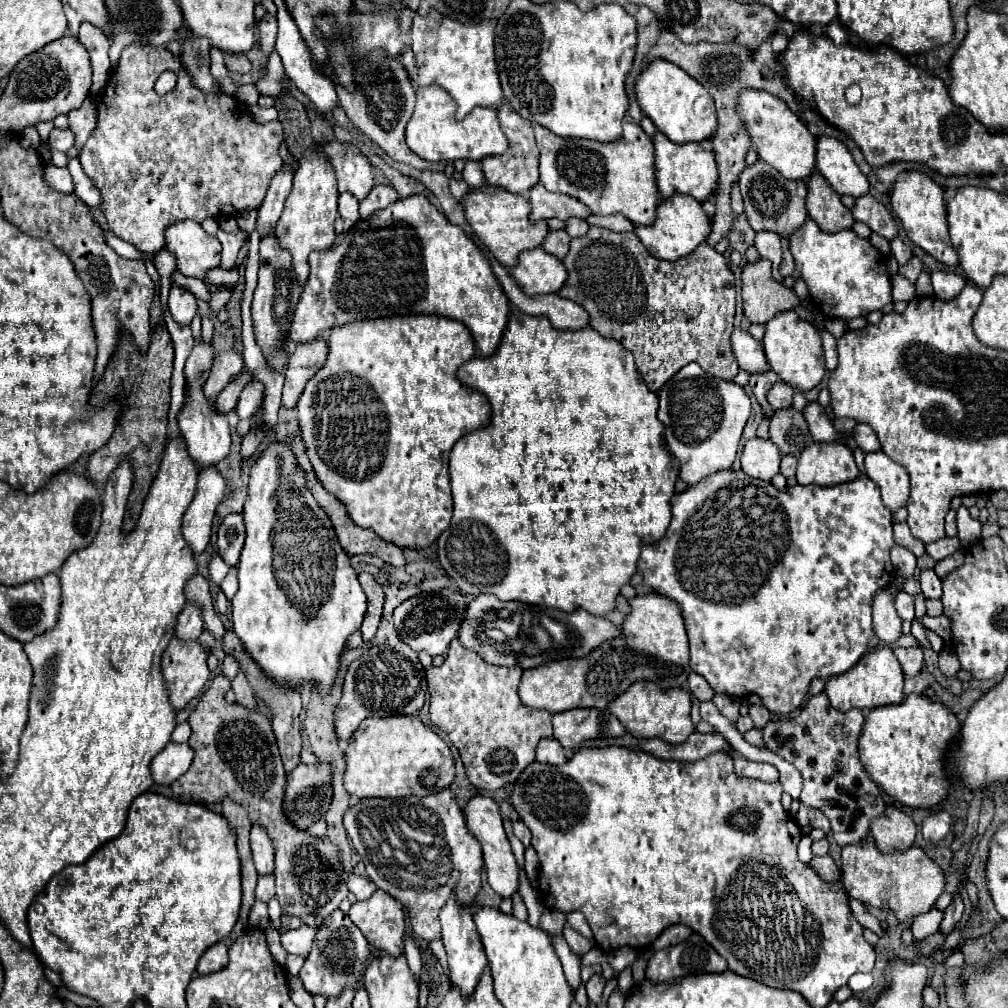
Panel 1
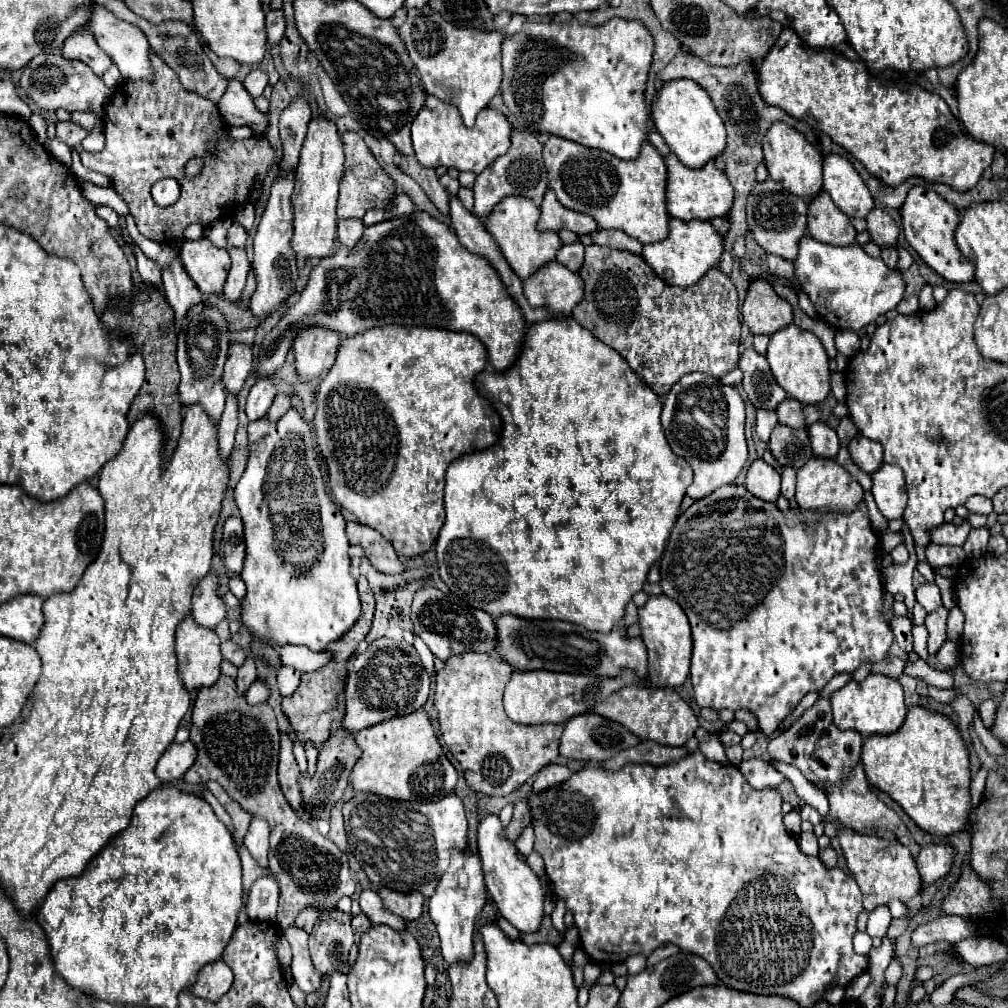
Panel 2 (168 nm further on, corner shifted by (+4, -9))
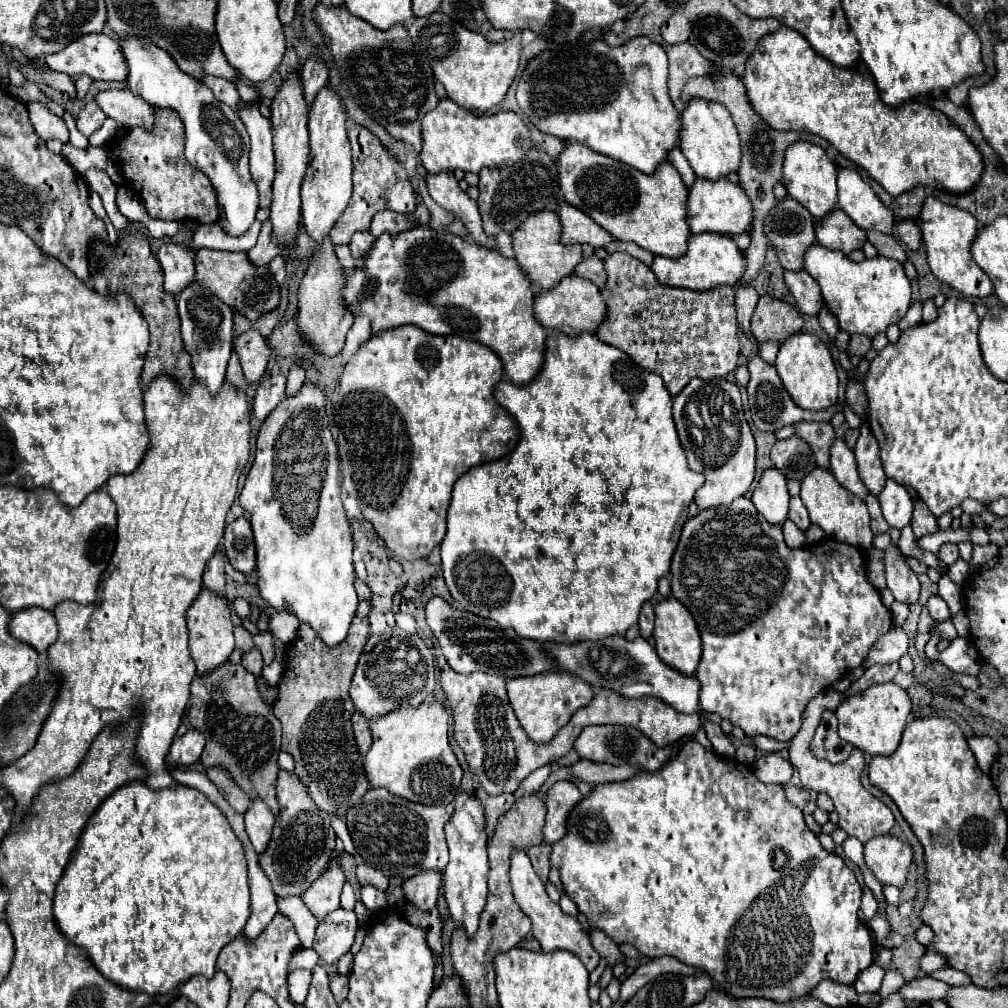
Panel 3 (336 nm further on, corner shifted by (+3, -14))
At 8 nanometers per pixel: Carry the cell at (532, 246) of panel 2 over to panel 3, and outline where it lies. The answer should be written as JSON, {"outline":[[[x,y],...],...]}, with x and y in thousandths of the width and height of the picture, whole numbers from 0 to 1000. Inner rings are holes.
{"outline":[[[537,208],[533,212],[525,212],[521,216],[521,220],[517,220],[513,224],[513,228],[507,232],[511,258],[515,260],[515,264],[527,278],[527,282],[537,288],[543,288],[543,286],[551,284],[553,280],[557,280],[559,274],[564,274],[568,270],[568,266],[572,264],[572,260],[576,260],[576,256],[578,256],[576,244],[572,244],[572,242],[559,244],[555,240],[555,232],[557,232],[555,228],[557,228],[557,222],[555,222],[553,212],[547,208]]]}

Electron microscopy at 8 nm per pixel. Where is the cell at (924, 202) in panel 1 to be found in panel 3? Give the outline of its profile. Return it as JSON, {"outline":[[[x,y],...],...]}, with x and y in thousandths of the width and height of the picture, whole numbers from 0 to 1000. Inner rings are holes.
{"outline":[[[922,194],[912,212],[912,226],[914,226],[914,240],[920,250],[920,260],[930,278],[941,282],[943,286],[947,286],[959,294],[977,296],[977,294],[985,292],[981,274],[965,260],[963,250],[961,250],[963,240],[971,230],[971,220],[961,210],[957,210],[949,204],[936,202],[928,194]]]}

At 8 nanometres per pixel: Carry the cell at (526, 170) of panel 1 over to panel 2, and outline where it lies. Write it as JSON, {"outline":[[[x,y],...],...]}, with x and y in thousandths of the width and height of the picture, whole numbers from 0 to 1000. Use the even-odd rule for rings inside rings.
{"outline":[[[510,130],[508,134],[508,146],[500,156],[494,156],[486,166],[482,166],[470,182],[470,211],[476,217],[482,217],[490,203],[494,203],[504,193],[518,193],[536,203],[540,197],[540,191],[544,188],[544,170],[540,168],[538,158],[538,142],[528,134],[520,130]]]}

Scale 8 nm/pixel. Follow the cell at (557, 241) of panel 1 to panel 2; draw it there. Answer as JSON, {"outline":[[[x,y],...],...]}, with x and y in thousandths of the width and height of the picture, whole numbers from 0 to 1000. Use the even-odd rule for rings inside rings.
{"outline":[[[567,241],[567,243],[560,243],[554,253],[552,259],[562,263],[565,269],[575,269],[577,261],[579,261],[579,243],[577,241]]]}

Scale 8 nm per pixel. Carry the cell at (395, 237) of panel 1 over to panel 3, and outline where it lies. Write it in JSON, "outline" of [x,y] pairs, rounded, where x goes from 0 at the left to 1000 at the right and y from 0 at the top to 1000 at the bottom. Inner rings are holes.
{"outline":[[[412,224],[396,232],[378,232],[358,256],[358,264],[342,272],[342,284],[338,286],[342,306],[346,306],[350,313],[364,313],[370,331],[410,321],[428,331],[473,337],[497,355],[499,369],[511,381],[525,379],[537,365],[537,343],[541,343],[543,329],[529,313],[529,292],[525,276],[509,256],[501,256],[493,248],[483,248],[469,238],[426,224]]]}

